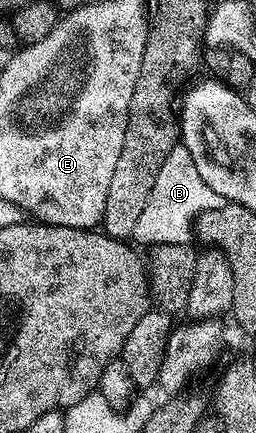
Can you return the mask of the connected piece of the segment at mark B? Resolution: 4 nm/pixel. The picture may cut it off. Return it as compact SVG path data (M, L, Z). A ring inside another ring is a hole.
M175 146L166 156L166 161L160 166L160 174L156 174L156 182L152 186L152 194L148 194L148 202L144 202L144 210L136 221L132 233L135 245L150 244L190 244L192 236L182 232L186 227L197 221L198 215L208 210L222 208L228 201L204 178L200 178L200 170L196 170L196 162L192 162L192 154L184 146ZM138 243L138 244L137 244Z

